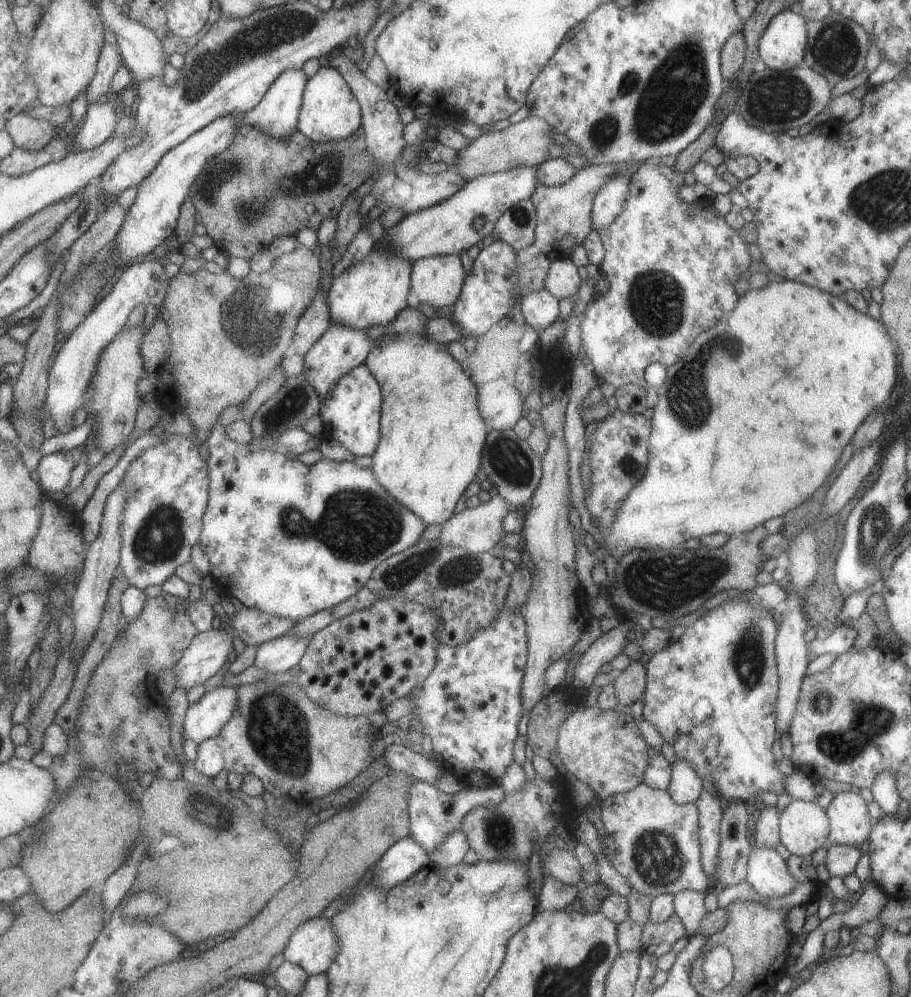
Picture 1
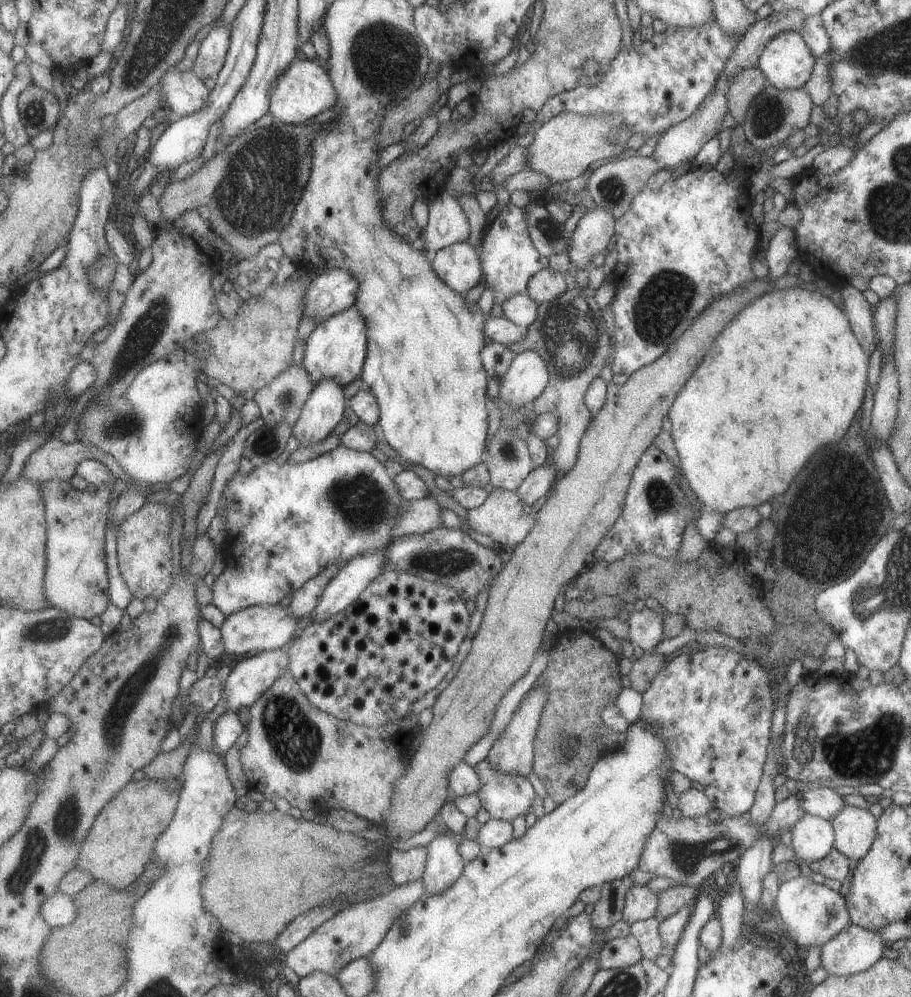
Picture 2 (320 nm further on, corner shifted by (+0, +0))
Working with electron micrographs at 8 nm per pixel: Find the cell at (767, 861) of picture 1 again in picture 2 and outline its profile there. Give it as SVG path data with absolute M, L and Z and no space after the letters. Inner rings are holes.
M799 875L778 885L774 898L774 916L784 926L785 935L800 947L823 946L832 936L852 924L844 896Z

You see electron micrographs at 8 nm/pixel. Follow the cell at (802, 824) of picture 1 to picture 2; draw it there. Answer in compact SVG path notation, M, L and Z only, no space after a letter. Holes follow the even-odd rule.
M805 813L790 828L795 858L810 863L822 859L833 846L834 830L829 821Z

